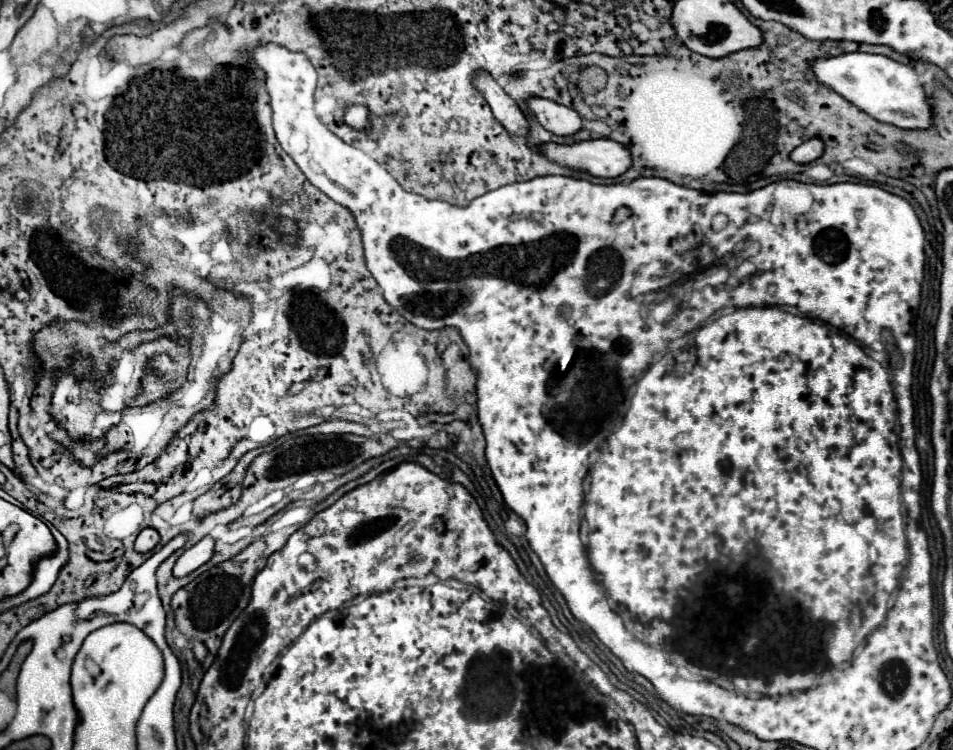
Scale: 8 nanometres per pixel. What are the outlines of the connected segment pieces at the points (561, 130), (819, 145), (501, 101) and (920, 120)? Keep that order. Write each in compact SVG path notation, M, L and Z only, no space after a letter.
M531 98L529 110L535 114L537 122L543 128L547 128L549 132L559 134L559 136L573 136L583 128L583 120L573 108L555 104L551 100Z
M809 138L791 152L791 160L795 160L797 164L809 164L821 158L823 152L825 152L825 142L821 138Z
M487 72L475 74L475 86L479 88L479 92L483 92L495 120L507 130L507 134L511 138L527 138L529 122L523 116L521 108L503 92L503 88L491 76L487 76Z
M853 52L827 60L817 60L811 70L821 84L829 86L879 122L893 124L903 130L927 130L933 126L933 108L923 92L923 84L917 72L901 62L879 54Z

